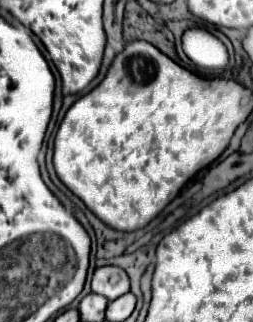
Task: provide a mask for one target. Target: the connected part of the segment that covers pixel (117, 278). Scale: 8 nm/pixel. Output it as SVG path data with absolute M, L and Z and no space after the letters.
M115 265L99 267L99 269L95 269L91 287L93 287L93 293L105 295L107 299L113 301L119 295L129 291L129 277L121 267L115 267Z

